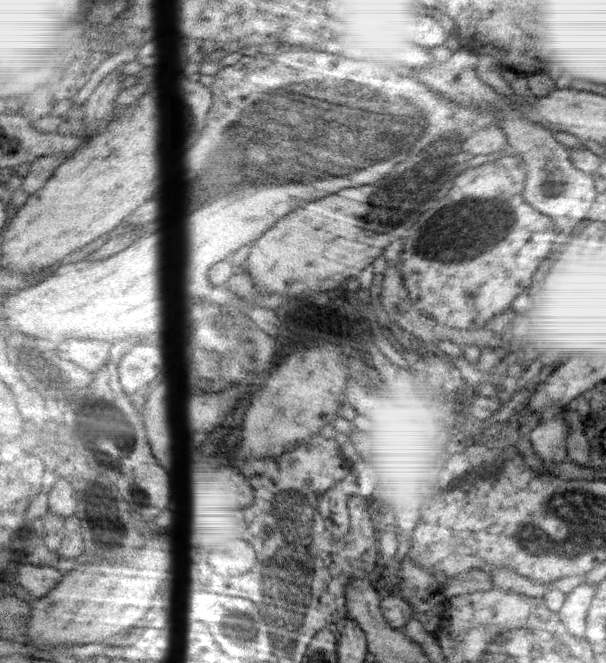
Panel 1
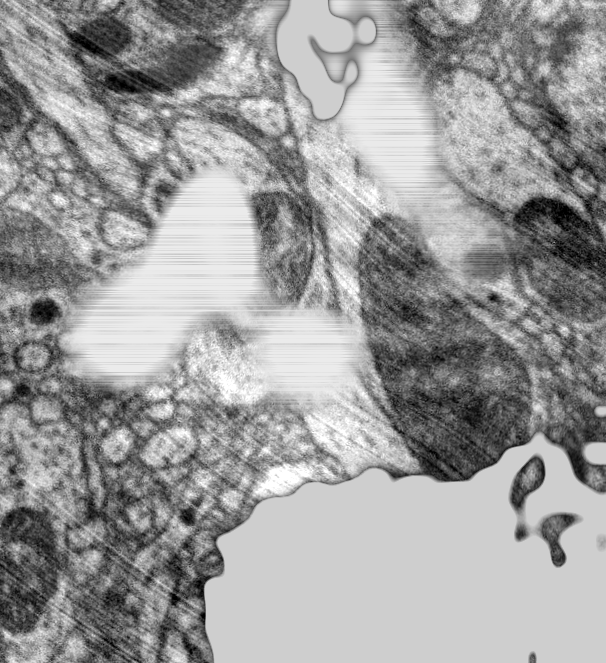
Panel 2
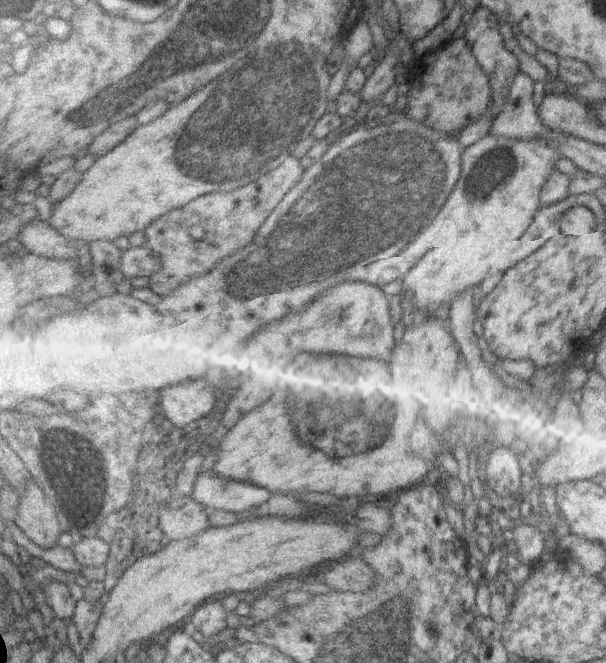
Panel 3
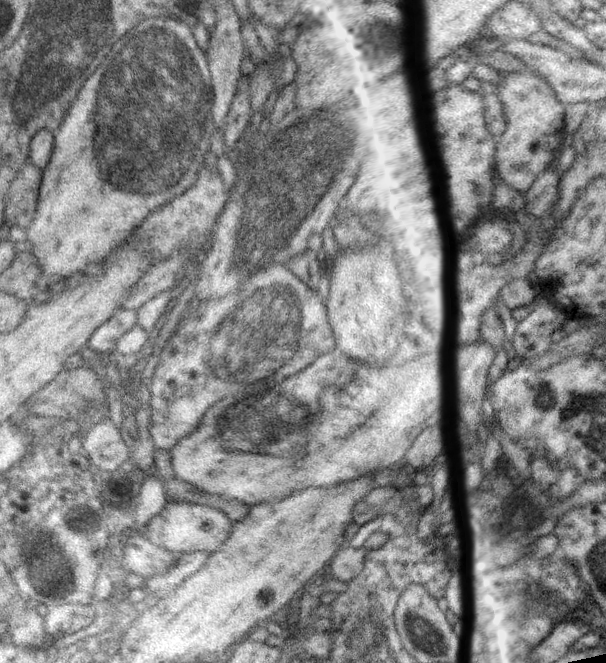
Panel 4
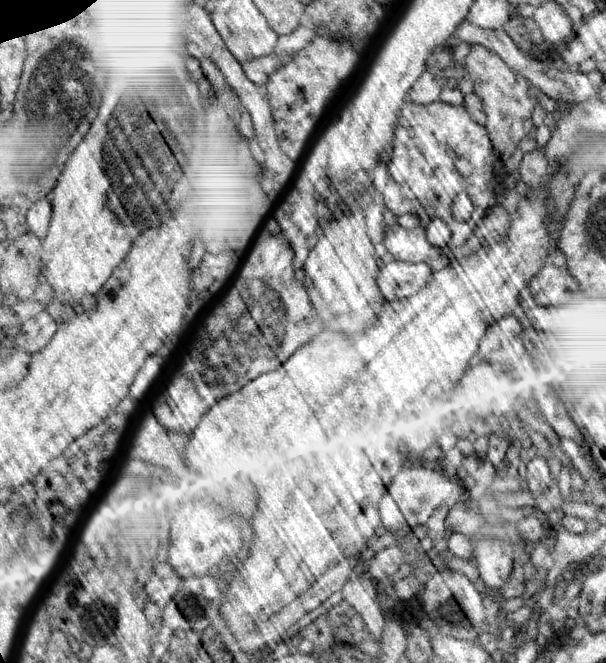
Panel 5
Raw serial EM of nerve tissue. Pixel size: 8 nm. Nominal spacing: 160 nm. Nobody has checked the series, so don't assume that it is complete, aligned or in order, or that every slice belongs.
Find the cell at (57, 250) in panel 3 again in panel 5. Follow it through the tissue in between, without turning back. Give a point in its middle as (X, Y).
(10, 366)

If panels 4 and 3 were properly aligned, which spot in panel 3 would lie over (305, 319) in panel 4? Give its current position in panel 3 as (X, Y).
(376, 318)

